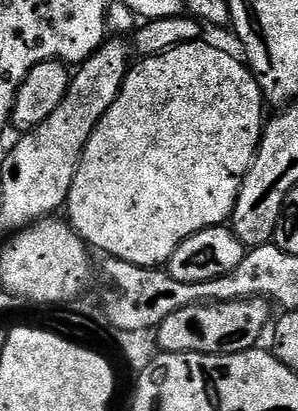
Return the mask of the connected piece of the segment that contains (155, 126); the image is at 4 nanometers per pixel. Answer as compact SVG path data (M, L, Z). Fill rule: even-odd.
M205 40L193 41L187 45L178 45L155 57L139 60L130 70L126 82L122 84L120 95L112 107L100 119L100 123L92 131L88 143L82 152L82 161L72 183L70 200L68 202L68 220L81 234L82 240L90 246L91 250L102 252L106 257L115 257L128 263L136 263L140 267L162 267L169 262L170 256L192 235L213 225L226 225L234 215L238 196L241 193L242 183L246 173L253 165L257 155L258 145L261 143L264 128L262 105L264 98L258 80L250 72L250 66L245 60L233 57L226 49L218 45L206 45Z

